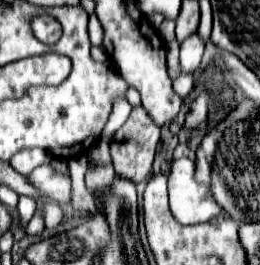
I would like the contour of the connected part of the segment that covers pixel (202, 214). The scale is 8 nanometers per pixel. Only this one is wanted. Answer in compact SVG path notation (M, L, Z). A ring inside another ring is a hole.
M190 158L170 160L168 196L170 212L180 224L208 222L222 212L212 192L194 180L194 162Z

